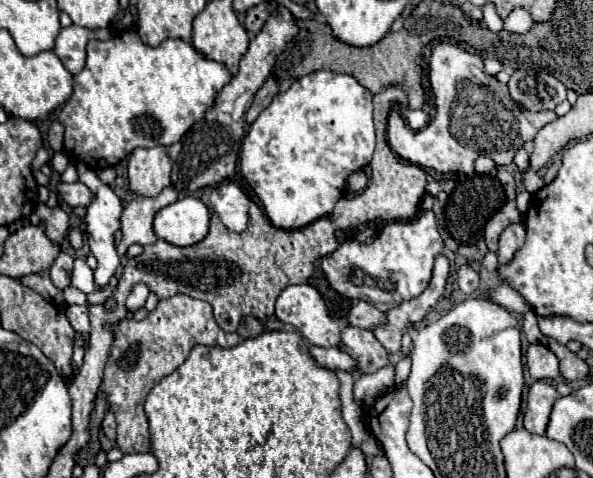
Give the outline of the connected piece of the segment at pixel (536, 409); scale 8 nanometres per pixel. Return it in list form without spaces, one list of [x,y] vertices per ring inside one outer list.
[[[537,381],[529,387],[527,411],[523,415],[523,425],[529,433],[537,433],[537,435],[545,433],[551,407],[557,401],[557,397],[559,393],[555,391],[555,387],[545,381]]]

